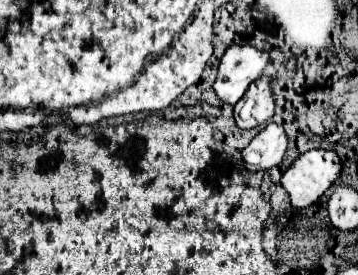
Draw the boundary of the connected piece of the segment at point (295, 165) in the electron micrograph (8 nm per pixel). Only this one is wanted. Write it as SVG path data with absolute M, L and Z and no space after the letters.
M308 150L300 154L282 174L282 186L290 194L294 208L314 204L338 178L342 162L332 150Z

